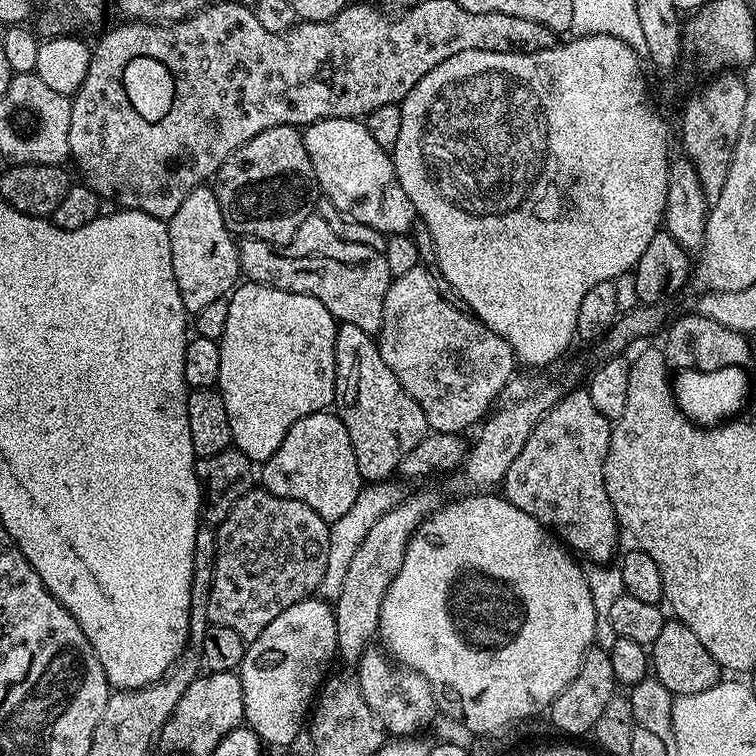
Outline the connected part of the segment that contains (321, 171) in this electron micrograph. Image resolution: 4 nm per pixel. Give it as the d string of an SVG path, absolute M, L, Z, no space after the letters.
M356 118L319 120L317 124L307 125L302 135L319 191L329 202L338 206L345 216L366 226L374 226L379 232L411 233L412 225L418 220L416 211L398 182L391 155L374 142L367 123Z

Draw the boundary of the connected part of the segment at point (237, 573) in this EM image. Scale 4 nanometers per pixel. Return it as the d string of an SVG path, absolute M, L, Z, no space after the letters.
M263 490L246 493L230 510L230 514L215 529L216 561L214 582L210 586L208 623L230 626L246 642L254 641L282 610L290 610L298 602L309 599L317 591L326 571L330 545L329 521L324 520L310 506L294 502L294 498L278 498Z

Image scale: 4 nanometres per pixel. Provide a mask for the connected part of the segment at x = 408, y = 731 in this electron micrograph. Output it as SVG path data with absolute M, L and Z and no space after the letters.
M369 646L361 654L358 667L360 689L366 702L393 737L414 736L425 731L424 727L431 722L432 715L438 712L432 687L425 676L395 663L380 646Z

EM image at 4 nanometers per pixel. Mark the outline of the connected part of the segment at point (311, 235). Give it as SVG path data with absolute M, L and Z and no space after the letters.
M315 214L306 218L302 226L294 234L291 242L283 246L267 244L265 240L241 239L240 271L251 283L269 284L272 288L306 294L310 298L318 298L326 310L340 324L353 324L369 334L379 333L382 326L382 302L386 298L386 290L393 282L390 266L386 266L384 253L370 250L370 246L362 246L354 242L346 242L326 226L321 216Z

